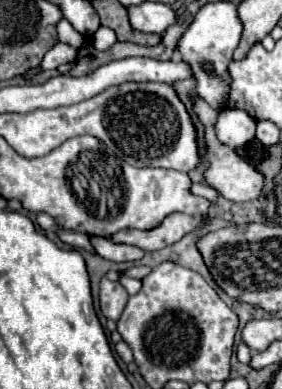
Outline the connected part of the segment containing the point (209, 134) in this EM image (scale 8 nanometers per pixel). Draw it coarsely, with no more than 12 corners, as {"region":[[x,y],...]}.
{"region":[[199,96],[205,182],[231,202],[259,198],[263,174],[215,136],[217,112]]}

